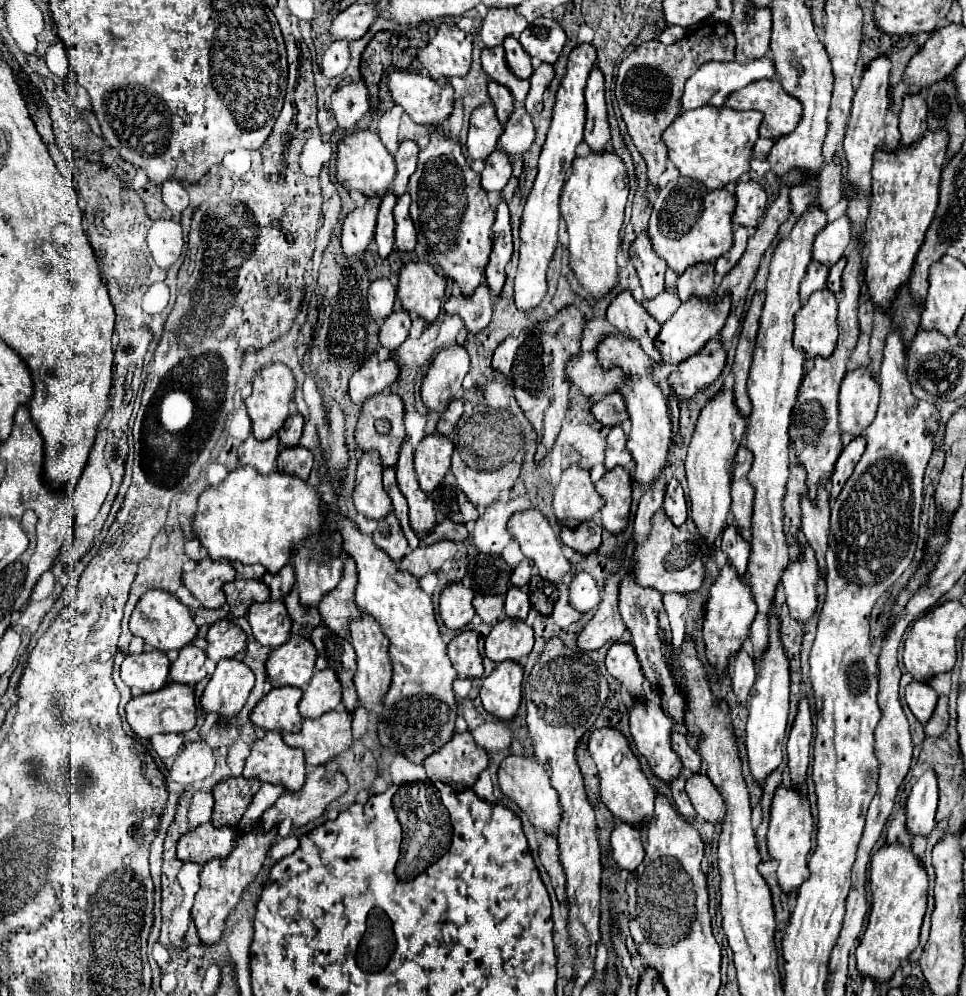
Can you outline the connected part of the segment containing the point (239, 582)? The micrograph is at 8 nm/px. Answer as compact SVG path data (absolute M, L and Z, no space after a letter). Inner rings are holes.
M236 578L234 582L224 586L224 594L228 598L228 604L232 608L232 614L244 616L250 604L254 602L266 602L270 600L270 590L262 580L244 580Z

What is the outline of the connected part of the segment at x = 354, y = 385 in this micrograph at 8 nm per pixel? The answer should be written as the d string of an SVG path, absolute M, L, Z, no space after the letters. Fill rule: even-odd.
M376 352L362 362L362 366L350 376L350 384L348 384L348 394L352 398L352 402L362 404L366 398L378 394L378 392L386 392L390 388L390 384L398 378L398 364L388 358L384 362L378 360Z

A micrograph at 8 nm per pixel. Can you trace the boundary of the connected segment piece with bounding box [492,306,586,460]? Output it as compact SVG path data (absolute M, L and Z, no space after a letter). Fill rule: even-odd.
M566 306L548 322L538 324L534 330L524 330L518 338L508 336L494 352L494 370L502 372L510 380L516 402L538 434L536 460L540 460L554 446L554 440L562 428L570 390L564 370L566 362L580 352L580 334L584 330L584 324L586 320L582 312L574 306Z

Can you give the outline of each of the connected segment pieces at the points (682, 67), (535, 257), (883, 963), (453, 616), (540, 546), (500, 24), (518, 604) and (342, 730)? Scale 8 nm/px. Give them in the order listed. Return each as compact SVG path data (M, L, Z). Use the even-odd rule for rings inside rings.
M724 22L702 24L672 46L664 46L658 38L644 42L636 46L618 66L614 96L618 100L622 120L626 122L626 130L648 166L648 196L656 192L656 182L666 170L668 152L660 136L666 126L670 126L670 122L682 112L678 102L682 98L686 80L710 60L734 60L734 34L730 34L730 26Z
M580 44L572 50L568 72L562 80L562 86L556 94L554 118L548 130L546 144L538 162L538 176L526 200L522 222L520 222L520 260L518 272L514 280L514 304L520 312L534 310L546 296L546 270L558 246L558 220L560 220L560 192L566 182L572 160L576 158L574 150L582 142L584 120L586 120L586 102L584 102L584 86L590 70L596 62L596 50L592 44Z
M900 842L884 844L878 852L874 852L870 862L870 888L872 906L868 926L856 948L856 964L862 974L872 976L874 980L890 980L902 960L918 946L928 900L928 876L910 846L902 846Z
M462 582L448 584L440 594L440 616L444 616L444 624L450 630L462 630L472 618L474 618L474 606L472 606L474 592L464 586Z
M540 510L516 512L508 520L508 530L522 548L522 554L534 562L538 574L560 586L562 578L570 572L570 562L562 554L562 544L552 526Z
M490 8L482 22L480 36L486 46L498 46L506 36L518 38L526 30L528 22L514 8Z
M510 586L506 592L506 616L510 618L518 618L524 620L530 612L530 600L528 600L528 592L516 586Z
M344 708L326 712L320 718L306 718L300 732L284 734L284 742L304 750L306 764L326 764L352 746L350 720L352 716Z

